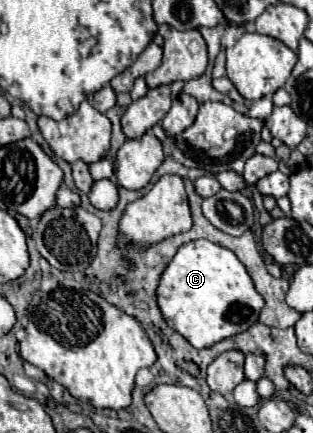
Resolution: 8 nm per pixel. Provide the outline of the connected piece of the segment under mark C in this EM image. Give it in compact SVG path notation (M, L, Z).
M206 239L190 241L178 249L162 273L156 295L166 323L186 337L196 349L210 347L246 331L258 321L264 305L262 295L256 291L238 257L230 249Z

